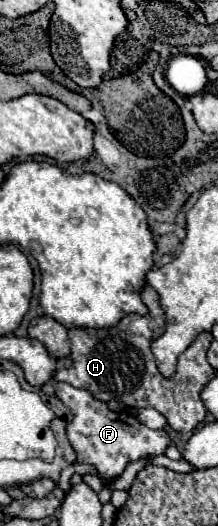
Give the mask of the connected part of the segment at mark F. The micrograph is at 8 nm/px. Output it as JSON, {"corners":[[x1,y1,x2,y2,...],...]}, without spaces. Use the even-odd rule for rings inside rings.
{"corners":[[58,382,54,388,56,396,72,412,72,420,66,424,66,438,76,452,76,462,94,466,104,478,120,476,130,462,136,462,148,454,164,454,166,446,170,444,164,430,150,430,128,412,112,412,104,402,92,398,88,390,78,390,64,382]]}

